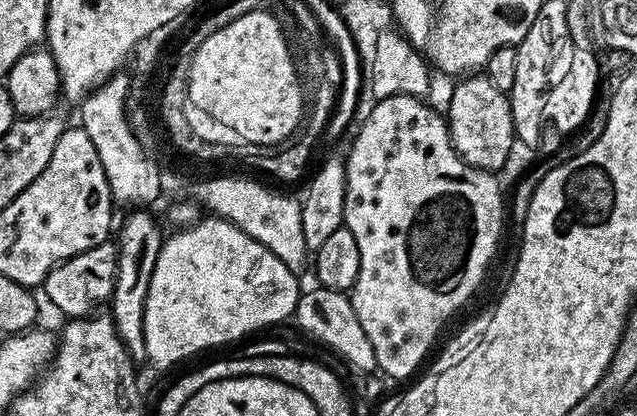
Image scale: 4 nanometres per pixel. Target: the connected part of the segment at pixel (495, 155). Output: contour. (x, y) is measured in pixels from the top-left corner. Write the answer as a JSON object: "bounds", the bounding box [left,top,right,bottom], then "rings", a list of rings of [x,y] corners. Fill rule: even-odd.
{"bounds":[450,72,516,172],"rings":[[[482,72],[463,77],[459,82],[462,83],[450,94],[450,143],[472,168],[498,172],[516,147],[509,97]]]}

